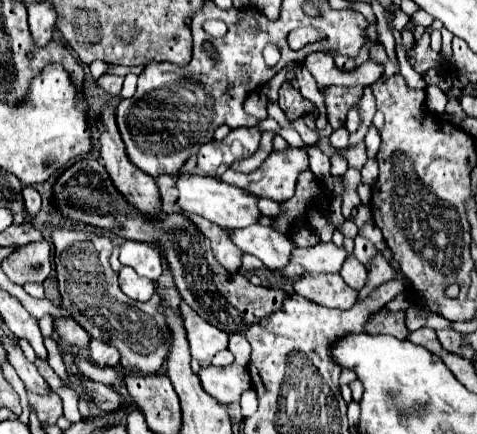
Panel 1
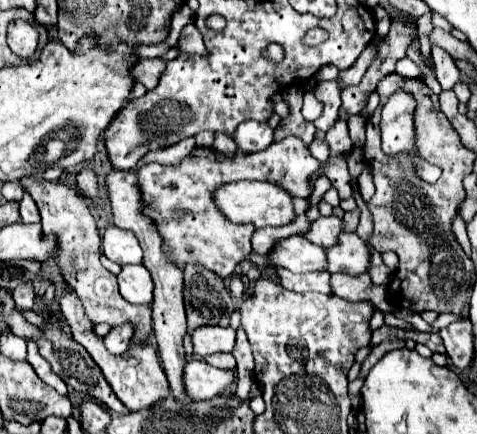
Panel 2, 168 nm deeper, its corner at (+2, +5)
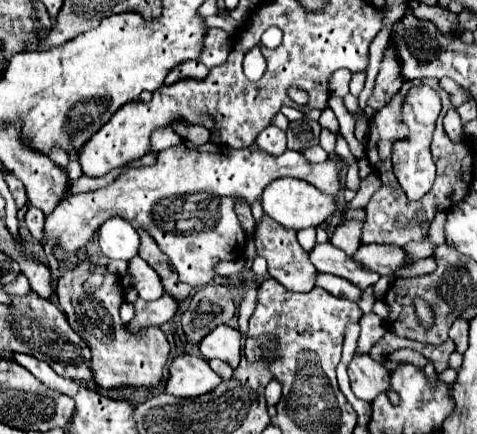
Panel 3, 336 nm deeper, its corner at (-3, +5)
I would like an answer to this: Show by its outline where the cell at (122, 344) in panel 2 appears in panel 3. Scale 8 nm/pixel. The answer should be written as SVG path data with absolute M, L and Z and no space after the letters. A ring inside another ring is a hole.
M166 293L164 297L160 297L156 301L138 299L134 303L134 307L136 307L136 317L128 323L130 331L138 331L138 329L144 329L150 325L160 327L178 313L178 301L174 301L174 297L170 293Z

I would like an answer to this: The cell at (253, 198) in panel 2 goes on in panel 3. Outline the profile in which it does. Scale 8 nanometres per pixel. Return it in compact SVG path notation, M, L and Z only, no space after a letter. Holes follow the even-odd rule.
M282 177L278 181L272 181L264 193L262 193L262 207L264 213L268 217L272 217L274 221L278 221L280 225L288 227L288 229L304 229L304 227L318 227L322 223L328 221L328 217L334 215L334 211L338 209L338 201L334 195L328 195L320 189L316 189L314 185L300 181L300 179L292 179L292 177Z

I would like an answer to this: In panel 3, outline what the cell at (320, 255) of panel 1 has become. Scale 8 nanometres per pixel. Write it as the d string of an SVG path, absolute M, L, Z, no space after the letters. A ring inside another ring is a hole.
M372 243L372 245L360 245L360 249L356 251L354 259L362 265L366 265L368 269L380 273L380 275L390 275L394 277L396 271L404 269L408 265L406 261L406 251L404 247L400 245L378 245L378 243Z

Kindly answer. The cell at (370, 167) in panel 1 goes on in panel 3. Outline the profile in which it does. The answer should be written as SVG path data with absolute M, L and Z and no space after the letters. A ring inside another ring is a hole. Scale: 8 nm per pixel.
M342 223L334 231L330 243L340 247L342 251L346 251L352 257L356 253L356 249L360 247L360 229L362 229L362 223Z

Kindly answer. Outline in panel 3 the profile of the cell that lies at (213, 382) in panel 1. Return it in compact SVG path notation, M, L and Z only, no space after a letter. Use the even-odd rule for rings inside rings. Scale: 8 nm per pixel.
M178 355L170 365L166 393L176 397L198 397L220 385L220 377L210 369L208 361L194 355Z

